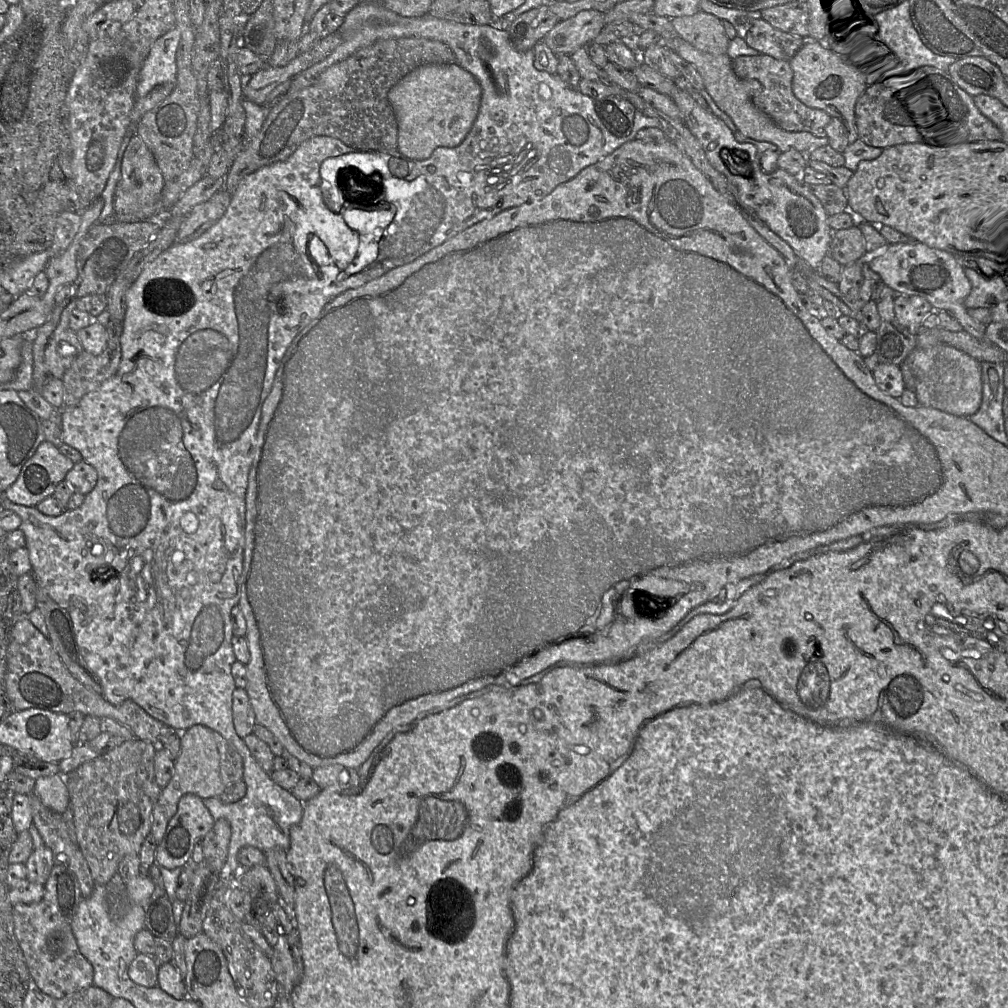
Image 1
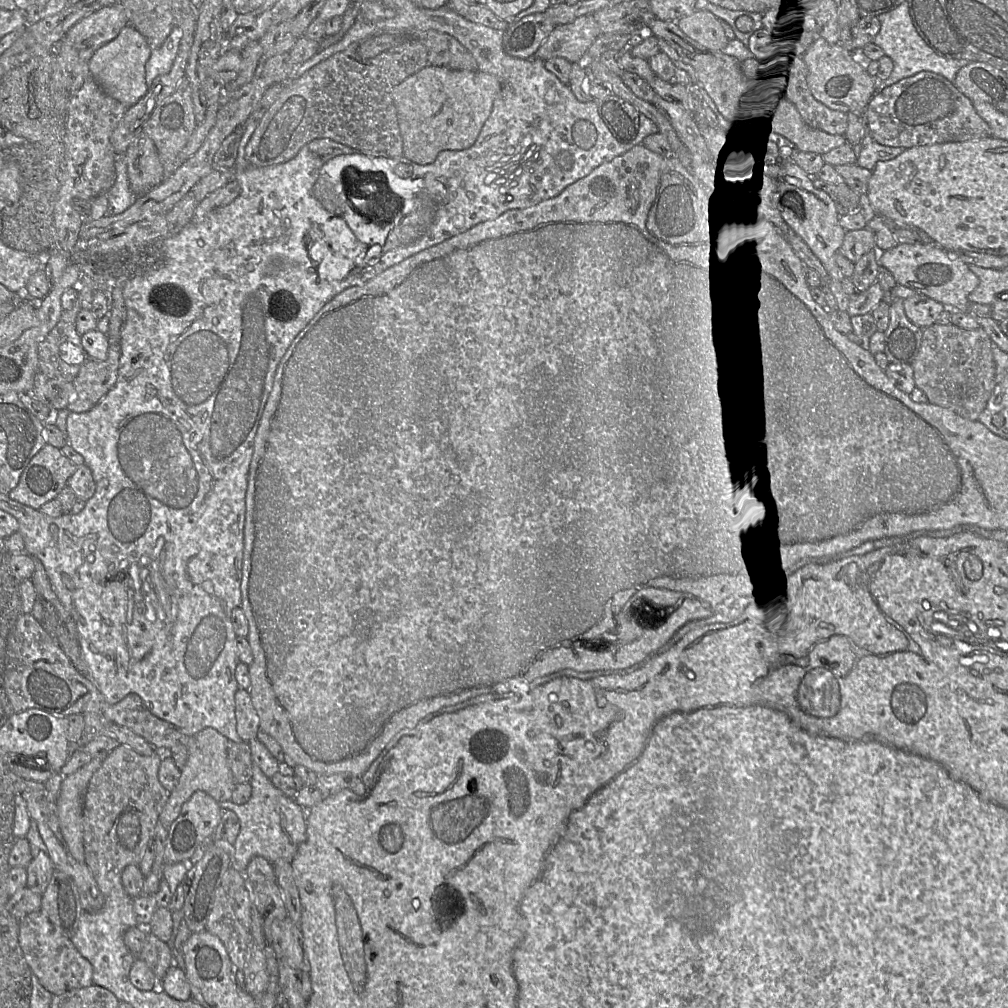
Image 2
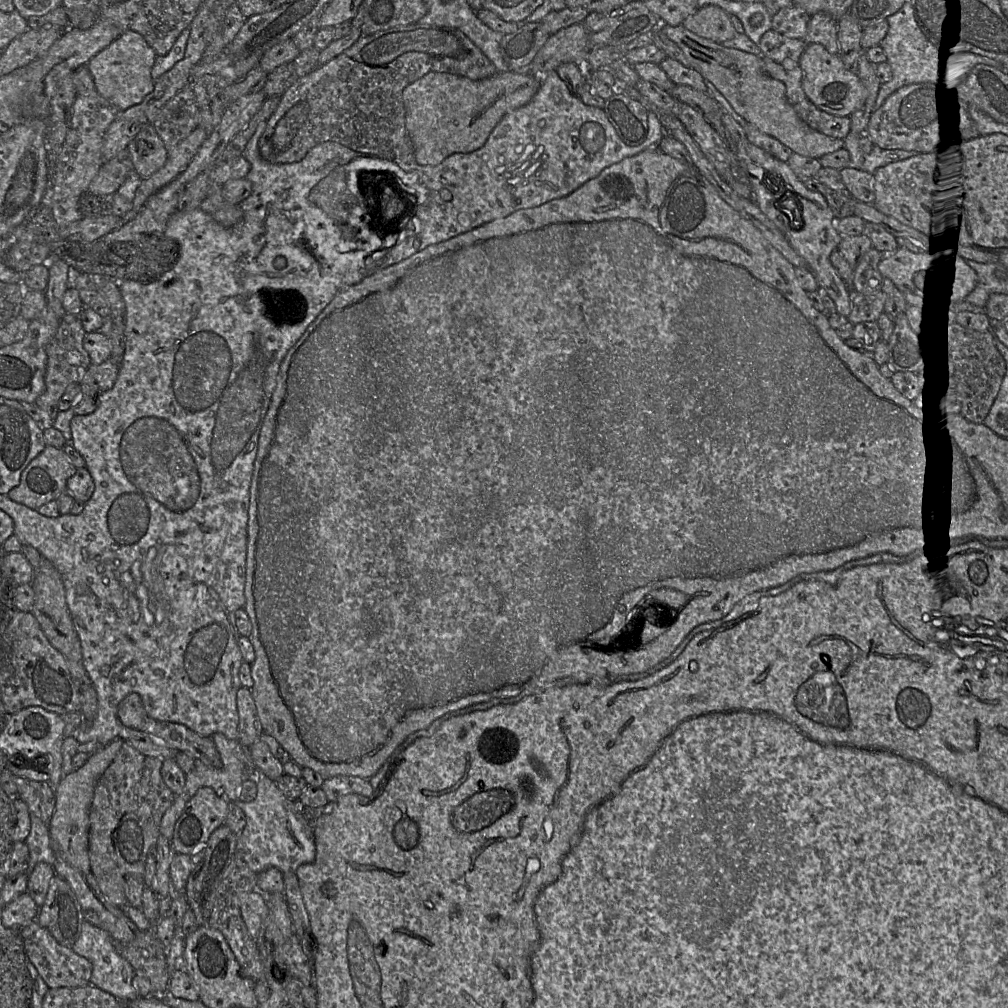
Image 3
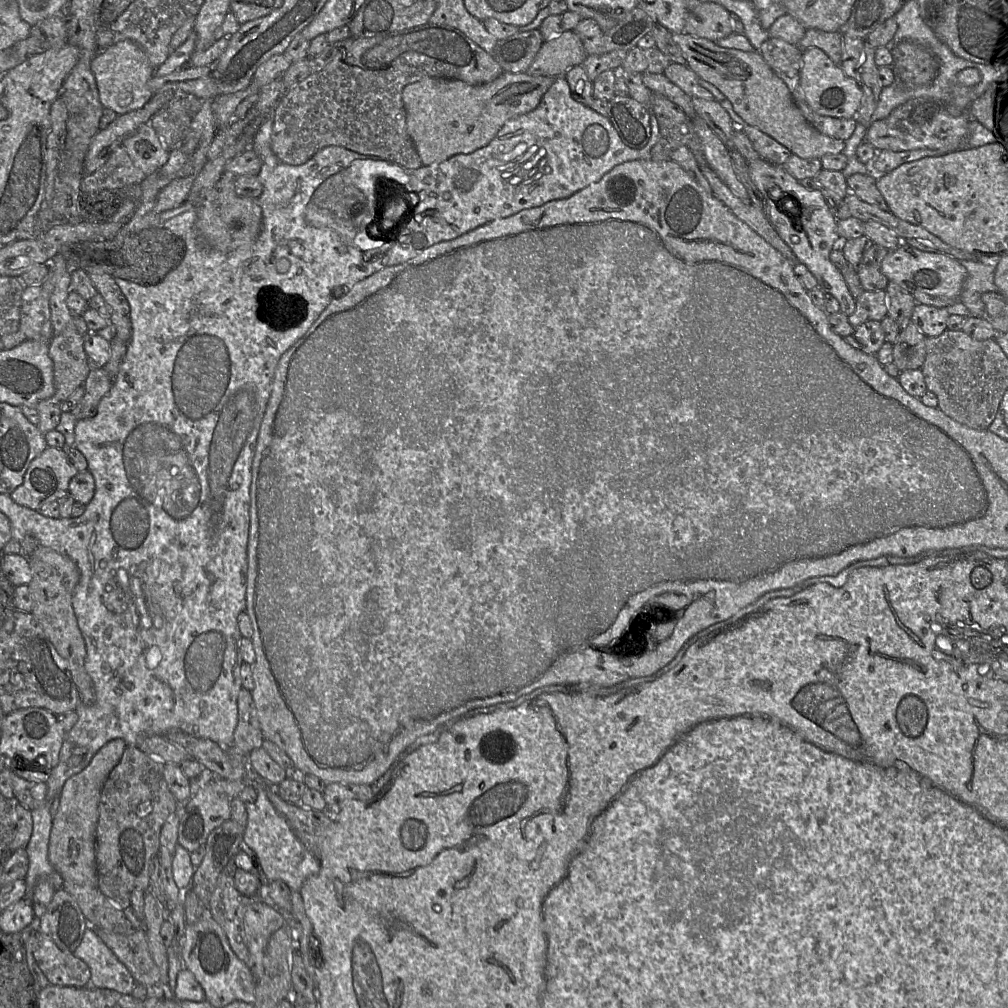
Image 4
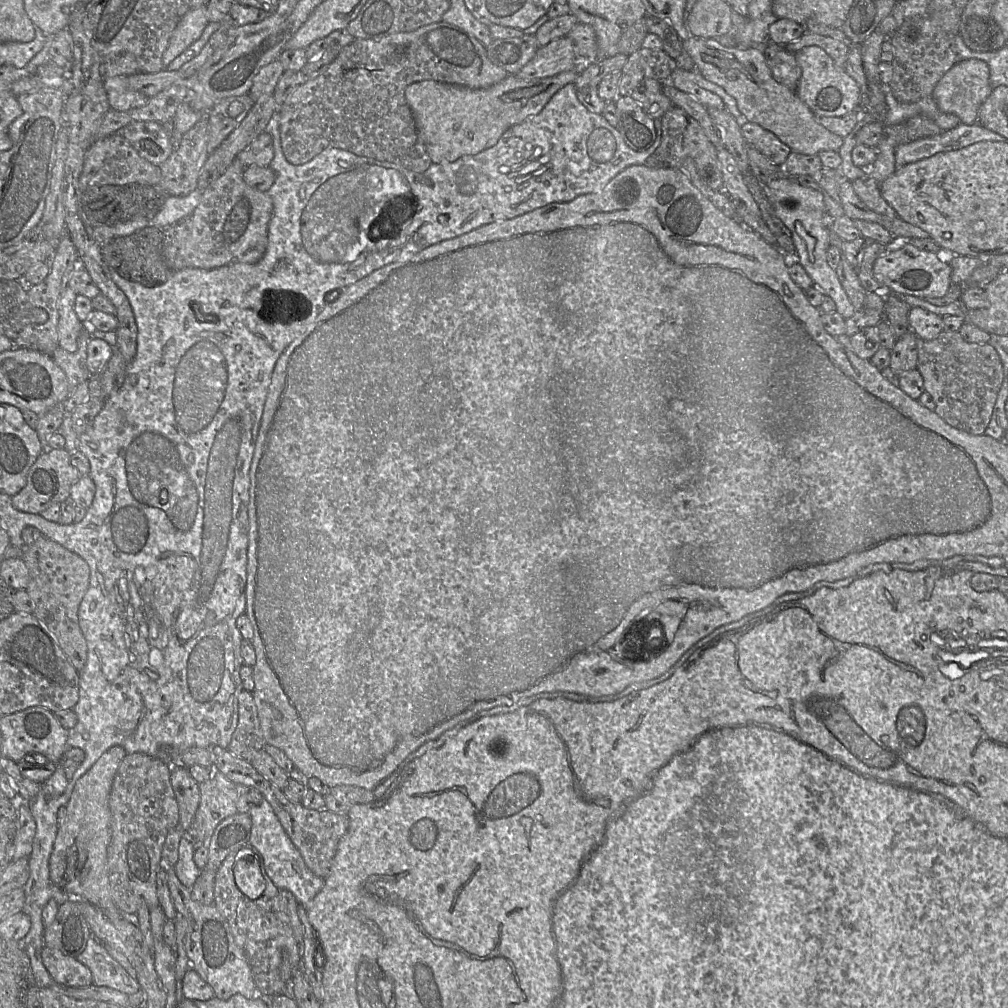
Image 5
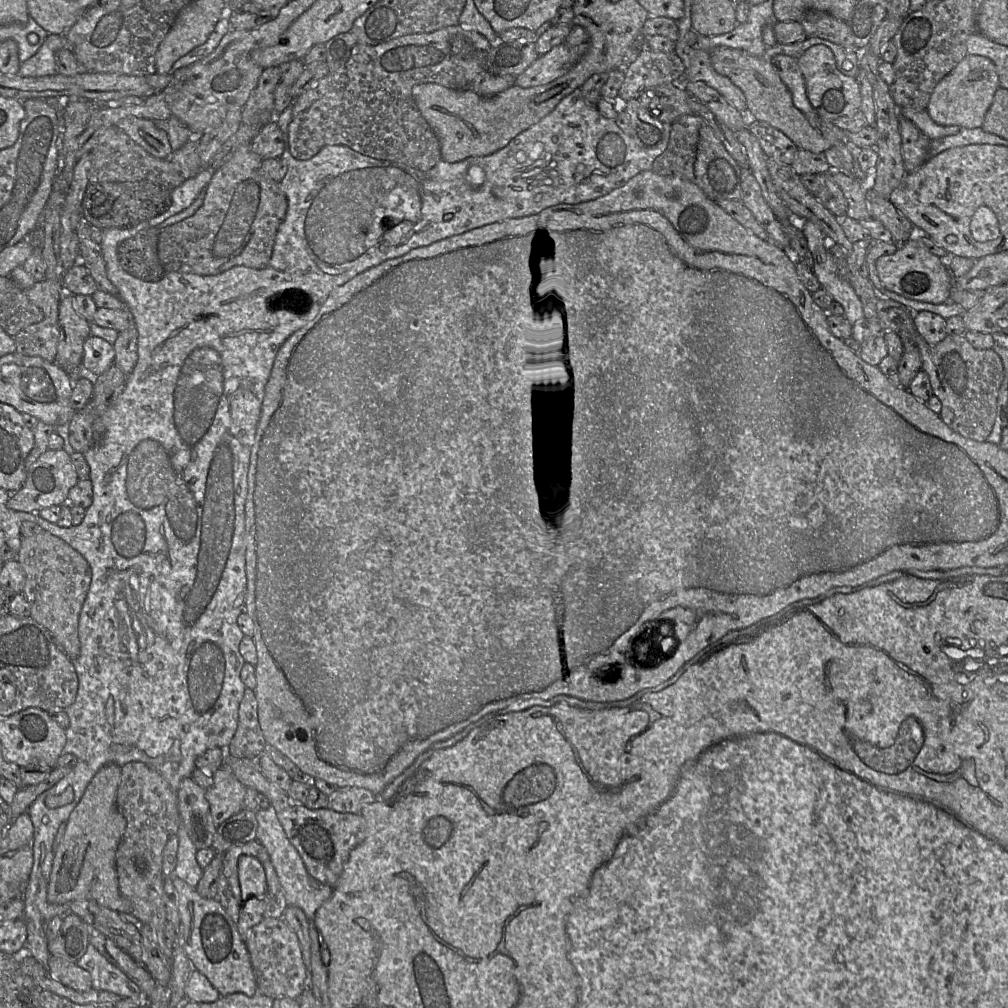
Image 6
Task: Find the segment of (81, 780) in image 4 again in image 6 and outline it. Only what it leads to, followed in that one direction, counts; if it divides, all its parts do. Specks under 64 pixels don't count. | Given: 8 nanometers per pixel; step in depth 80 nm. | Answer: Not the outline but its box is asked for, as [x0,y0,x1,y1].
[47,764,132,913]

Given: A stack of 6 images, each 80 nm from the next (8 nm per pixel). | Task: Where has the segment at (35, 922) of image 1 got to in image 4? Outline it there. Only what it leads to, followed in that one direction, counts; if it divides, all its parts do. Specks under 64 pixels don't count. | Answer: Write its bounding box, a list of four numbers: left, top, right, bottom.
[33,931,90,987]

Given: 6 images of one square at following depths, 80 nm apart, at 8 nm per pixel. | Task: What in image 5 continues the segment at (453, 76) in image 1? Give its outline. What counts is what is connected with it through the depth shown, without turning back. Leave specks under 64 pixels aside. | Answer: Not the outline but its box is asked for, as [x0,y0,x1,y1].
[405,68,579,162]

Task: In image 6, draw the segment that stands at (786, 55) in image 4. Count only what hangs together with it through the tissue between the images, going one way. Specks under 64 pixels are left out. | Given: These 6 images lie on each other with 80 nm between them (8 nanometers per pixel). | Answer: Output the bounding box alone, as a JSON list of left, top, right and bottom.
[771,55,821,128]

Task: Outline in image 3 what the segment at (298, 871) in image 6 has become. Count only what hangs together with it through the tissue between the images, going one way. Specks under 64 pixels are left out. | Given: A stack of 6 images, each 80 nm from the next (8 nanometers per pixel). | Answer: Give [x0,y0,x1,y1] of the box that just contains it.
[235,772,316,872]

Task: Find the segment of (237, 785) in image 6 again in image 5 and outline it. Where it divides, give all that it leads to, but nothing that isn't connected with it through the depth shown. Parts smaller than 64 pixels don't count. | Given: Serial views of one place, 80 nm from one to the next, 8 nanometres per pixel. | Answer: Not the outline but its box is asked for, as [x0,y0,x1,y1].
[185,769,240,845]

